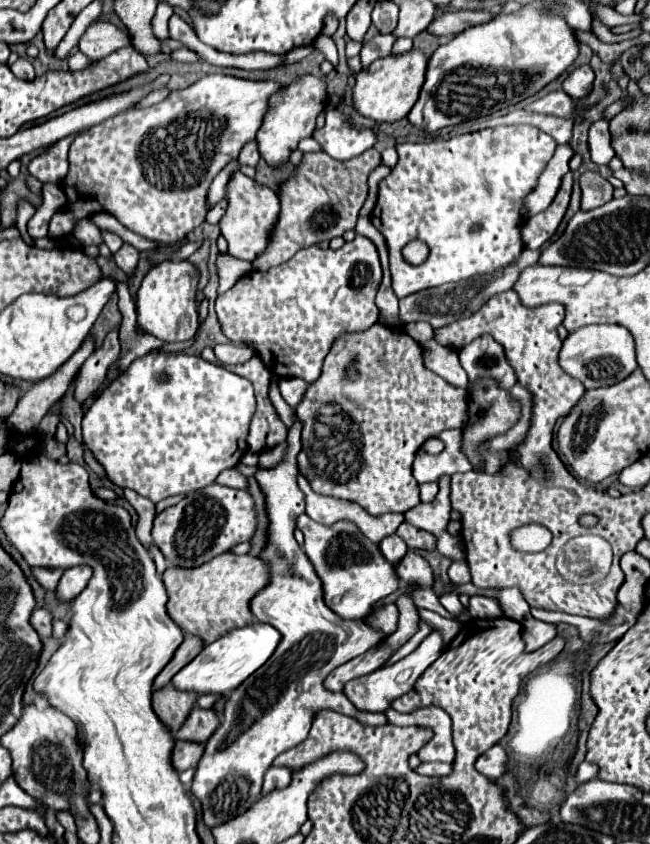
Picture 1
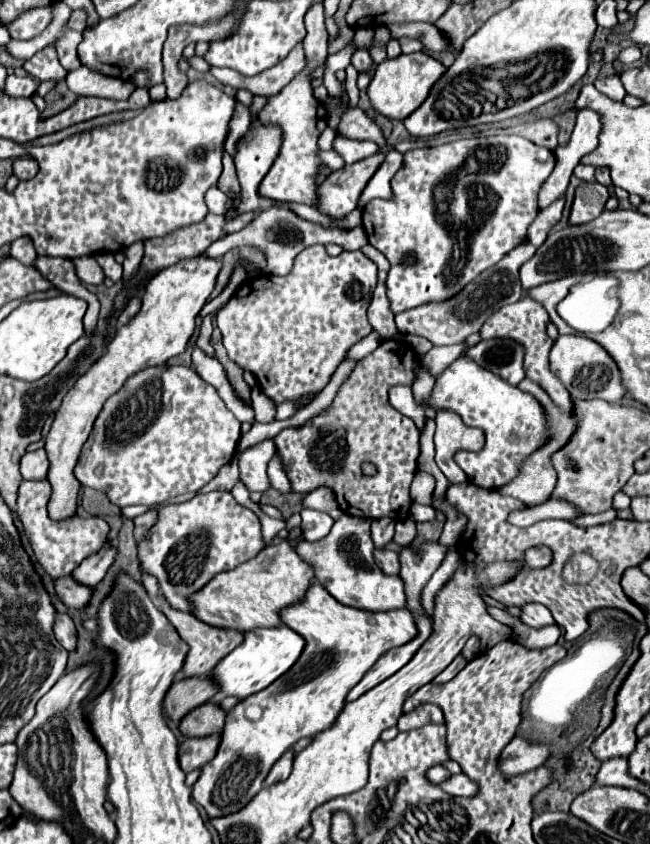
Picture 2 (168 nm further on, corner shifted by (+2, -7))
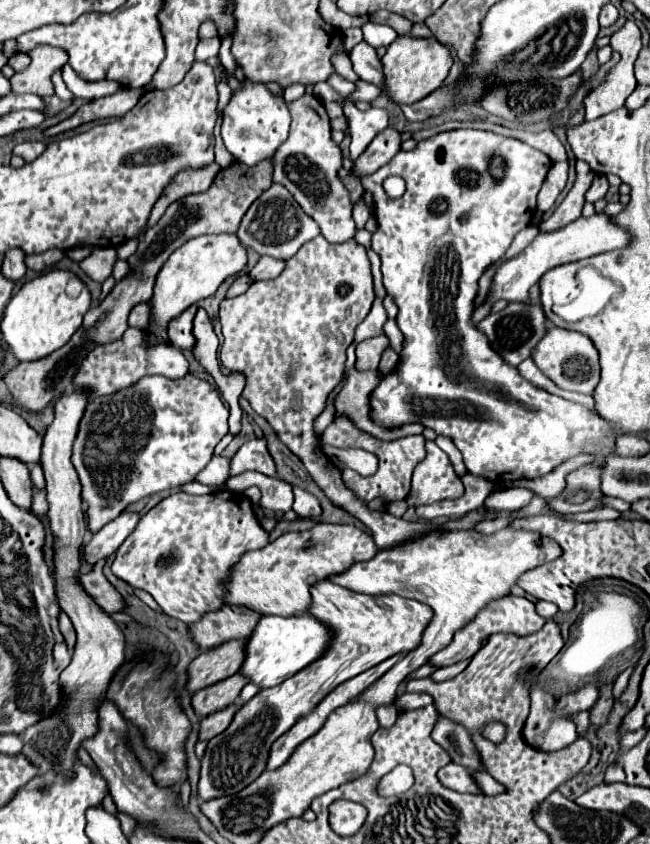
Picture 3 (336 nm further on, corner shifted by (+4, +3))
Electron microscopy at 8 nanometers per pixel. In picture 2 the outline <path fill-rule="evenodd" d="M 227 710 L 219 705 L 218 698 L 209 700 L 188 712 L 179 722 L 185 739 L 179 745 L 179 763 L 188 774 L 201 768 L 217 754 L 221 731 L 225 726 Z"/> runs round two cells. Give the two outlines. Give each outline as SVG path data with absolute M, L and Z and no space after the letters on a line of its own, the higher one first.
M213 698L206 704L197 706L188 712L179 722L179 730L185 738L200 738L221 733L226 723L226 717L227 710L223 710L219 705L218 698Z
M221 733L200 738L185 738L179 745L179 763L182 771L188 774L201 768L217 754L221 742Z

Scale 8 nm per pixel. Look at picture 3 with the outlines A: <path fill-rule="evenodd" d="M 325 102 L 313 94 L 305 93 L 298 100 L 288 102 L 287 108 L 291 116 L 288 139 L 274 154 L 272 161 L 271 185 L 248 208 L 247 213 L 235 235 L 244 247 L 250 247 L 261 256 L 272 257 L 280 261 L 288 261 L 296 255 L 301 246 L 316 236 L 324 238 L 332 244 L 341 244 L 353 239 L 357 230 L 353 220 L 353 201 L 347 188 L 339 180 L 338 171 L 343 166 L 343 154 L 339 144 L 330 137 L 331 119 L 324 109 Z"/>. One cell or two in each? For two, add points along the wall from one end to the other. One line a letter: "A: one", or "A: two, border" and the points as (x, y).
A: two, border (271, 183), (279, 183), (287, 190), (294, 201), (316, 223), (321, 234)

